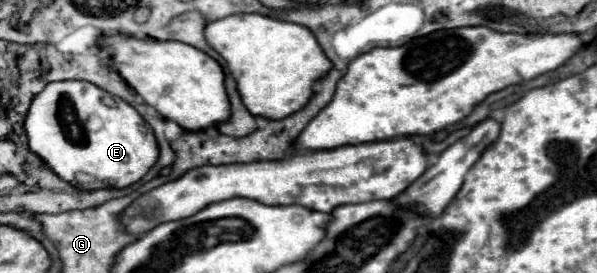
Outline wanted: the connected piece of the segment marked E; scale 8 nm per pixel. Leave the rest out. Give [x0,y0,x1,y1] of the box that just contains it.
[23,82,159,192]

